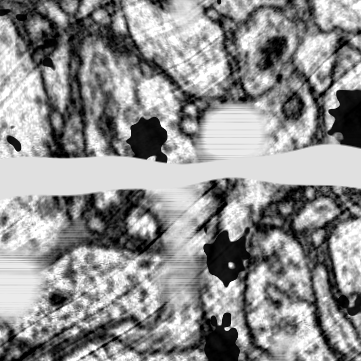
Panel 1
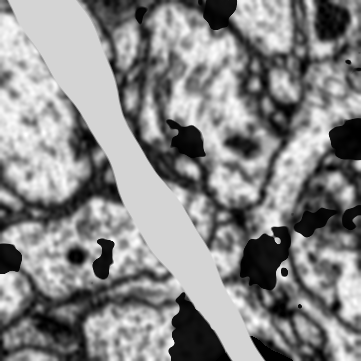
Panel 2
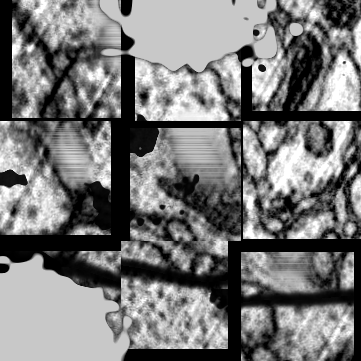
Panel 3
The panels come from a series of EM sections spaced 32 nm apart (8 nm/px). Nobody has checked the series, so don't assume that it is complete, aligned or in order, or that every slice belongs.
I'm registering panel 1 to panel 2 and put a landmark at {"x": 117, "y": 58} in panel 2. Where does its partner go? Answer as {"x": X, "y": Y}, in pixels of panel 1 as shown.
{"x": 48, "y": 95}

